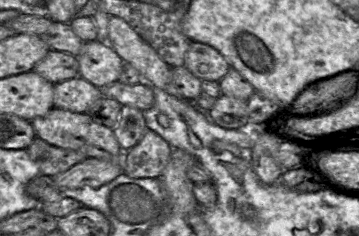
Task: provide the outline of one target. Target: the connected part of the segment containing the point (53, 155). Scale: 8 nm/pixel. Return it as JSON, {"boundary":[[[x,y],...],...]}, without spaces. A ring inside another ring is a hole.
{"boundary":[[[38,137],[26,150],[30,159],[39,168],[40,173],[50,177],[67,171],[87,158],[82,152],[50,145]]]}

